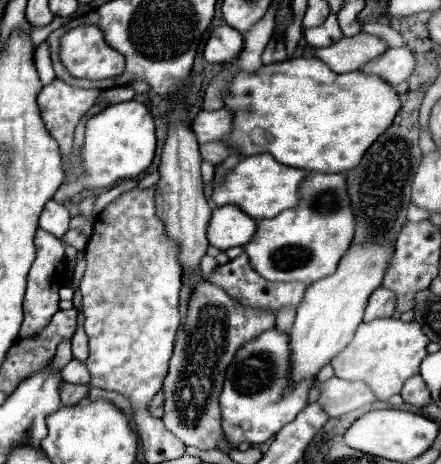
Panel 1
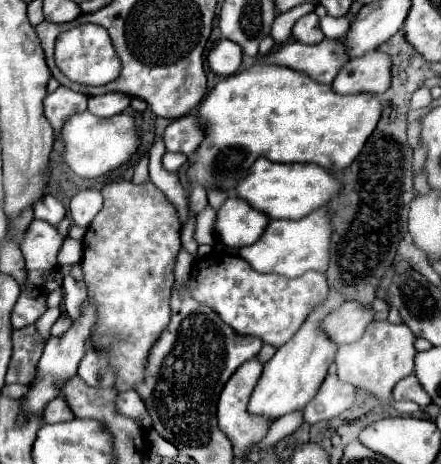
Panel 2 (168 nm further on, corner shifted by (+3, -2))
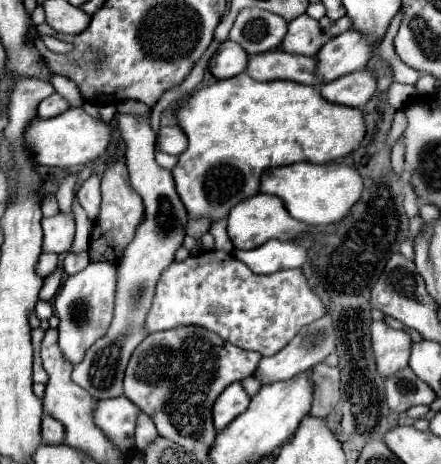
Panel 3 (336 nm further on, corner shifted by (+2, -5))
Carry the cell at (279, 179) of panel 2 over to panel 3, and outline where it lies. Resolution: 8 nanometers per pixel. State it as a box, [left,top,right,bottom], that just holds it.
[262,163,364,225]

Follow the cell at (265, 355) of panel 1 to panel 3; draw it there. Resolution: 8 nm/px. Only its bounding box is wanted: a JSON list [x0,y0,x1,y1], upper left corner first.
[212,383,250,431]

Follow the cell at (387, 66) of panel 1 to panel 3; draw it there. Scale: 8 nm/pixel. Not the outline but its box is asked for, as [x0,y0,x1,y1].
[320,69,376,107]

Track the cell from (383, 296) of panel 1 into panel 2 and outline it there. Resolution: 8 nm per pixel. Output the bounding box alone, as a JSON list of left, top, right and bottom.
[323,302,373,342]

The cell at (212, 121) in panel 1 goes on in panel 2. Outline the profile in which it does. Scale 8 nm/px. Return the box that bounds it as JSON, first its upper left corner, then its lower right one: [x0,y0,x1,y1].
[163,114,203,154]

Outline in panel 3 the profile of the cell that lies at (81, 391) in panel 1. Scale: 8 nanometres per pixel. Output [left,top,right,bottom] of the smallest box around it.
[42,415,64,445]

